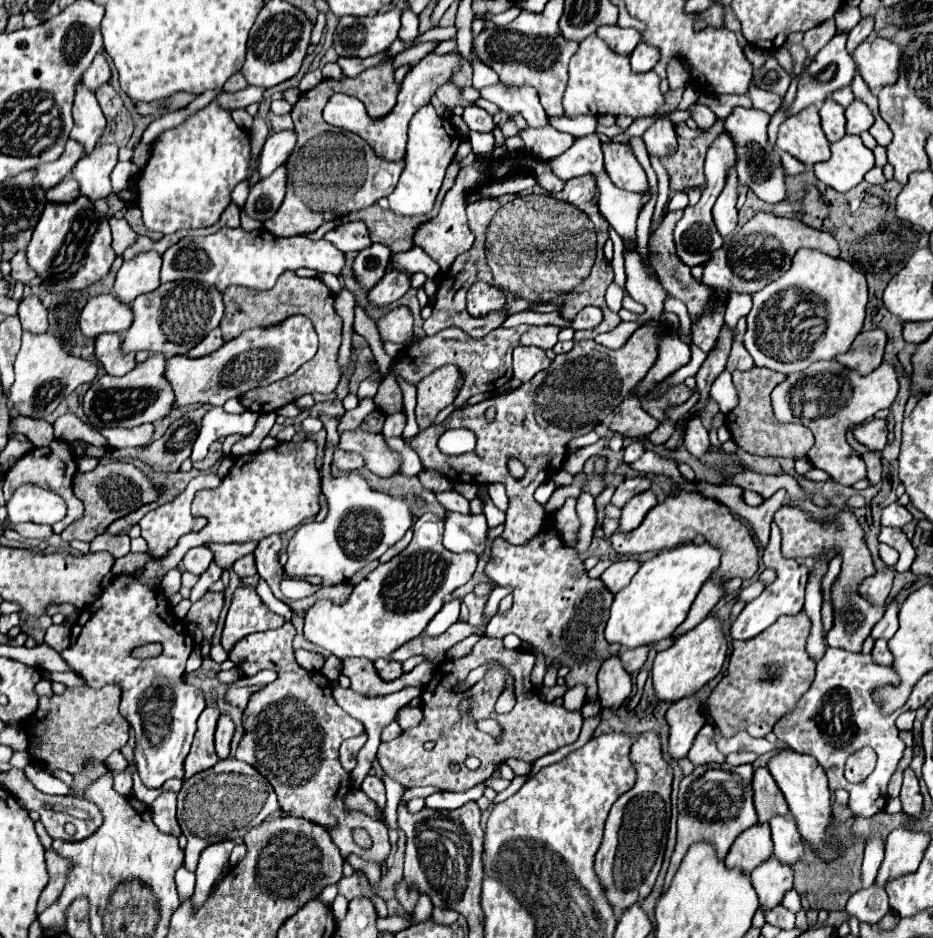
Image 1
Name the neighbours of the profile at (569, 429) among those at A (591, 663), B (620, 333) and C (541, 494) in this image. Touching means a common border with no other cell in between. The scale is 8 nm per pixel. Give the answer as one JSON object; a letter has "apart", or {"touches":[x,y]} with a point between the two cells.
{"A":{"touches":[533,537]},"B":{"touches":[620,346]},"C":{"touches":[535,490]}}

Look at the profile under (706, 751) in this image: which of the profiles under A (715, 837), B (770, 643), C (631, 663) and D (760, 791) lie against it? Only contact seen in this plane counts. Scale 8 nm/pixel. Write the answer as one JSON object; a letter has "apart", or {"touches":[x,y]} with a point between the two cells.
{"A":{"touches":[710,763]},"B":{"touches":[714,726]},"C":"apart","D":"apart"}

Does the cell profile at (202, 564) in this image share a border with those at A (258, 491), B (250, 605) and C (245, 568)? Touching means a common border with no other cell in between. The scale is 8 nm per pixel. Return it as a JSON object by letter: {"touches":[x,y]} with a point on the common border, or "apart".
{"A":{"touches":[192,548]},"B":"apart","C":"apart"}

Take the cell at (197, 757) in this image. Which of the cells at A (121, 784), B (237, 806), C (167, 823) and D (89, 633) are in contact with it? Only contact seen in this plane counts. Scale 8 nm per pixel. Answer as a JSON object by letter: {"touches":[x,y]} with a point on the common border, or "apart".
{"A":"apart","B":{"touches":[202,769]},"C":"apart","D":{"touches":[192,741]}}

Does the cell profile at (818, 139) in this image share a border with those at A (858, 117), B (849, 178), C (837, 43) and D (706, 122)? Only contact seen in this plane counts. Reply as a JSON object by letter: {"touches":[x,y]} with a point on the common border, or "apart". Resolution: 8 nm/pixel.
{"A":"apart","B":{"touches":[827,159]},"C":{"touches":[802,110]},"D":"apart"}

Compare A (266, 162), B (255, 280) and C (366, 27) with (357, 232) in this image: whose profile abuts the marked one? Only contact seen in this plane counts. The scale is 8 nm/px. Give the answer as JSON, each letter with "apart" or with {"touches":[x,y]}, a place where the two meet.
{"A":"apart","B":{"touches":[333,245]},"C":"apart"}

